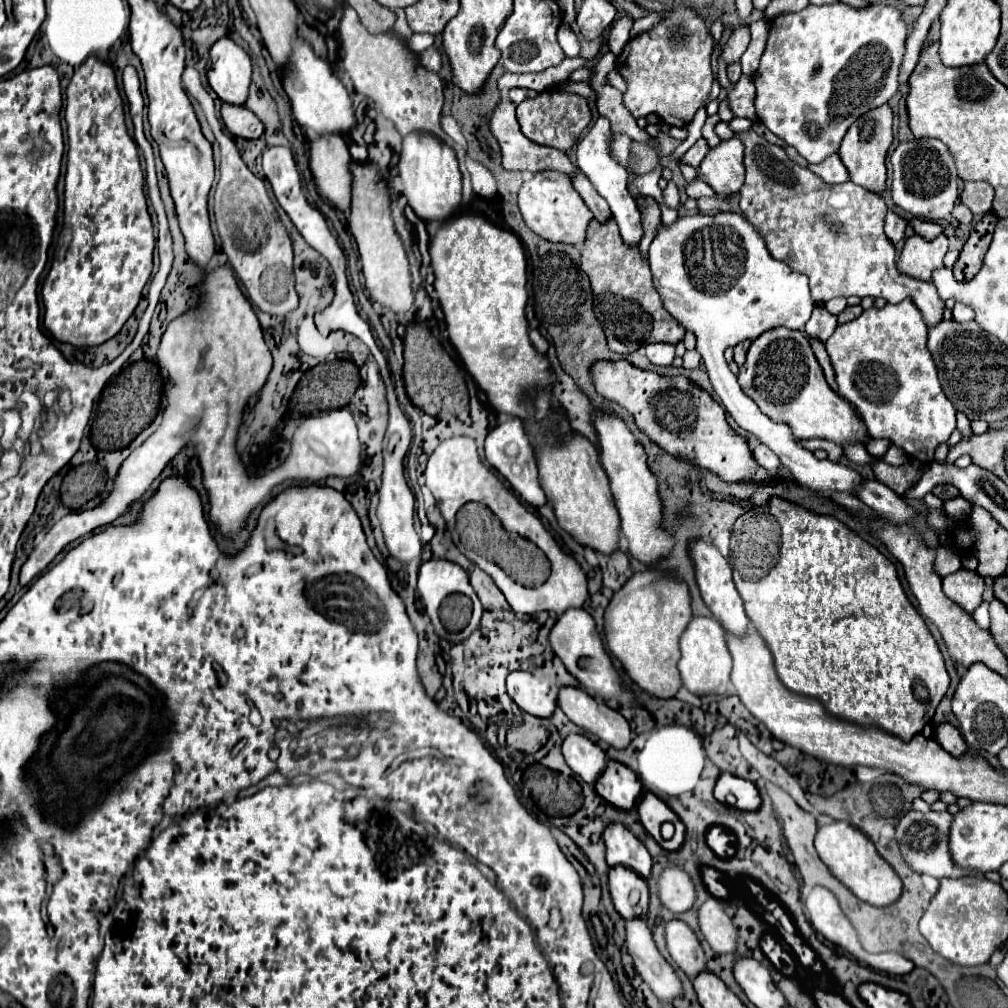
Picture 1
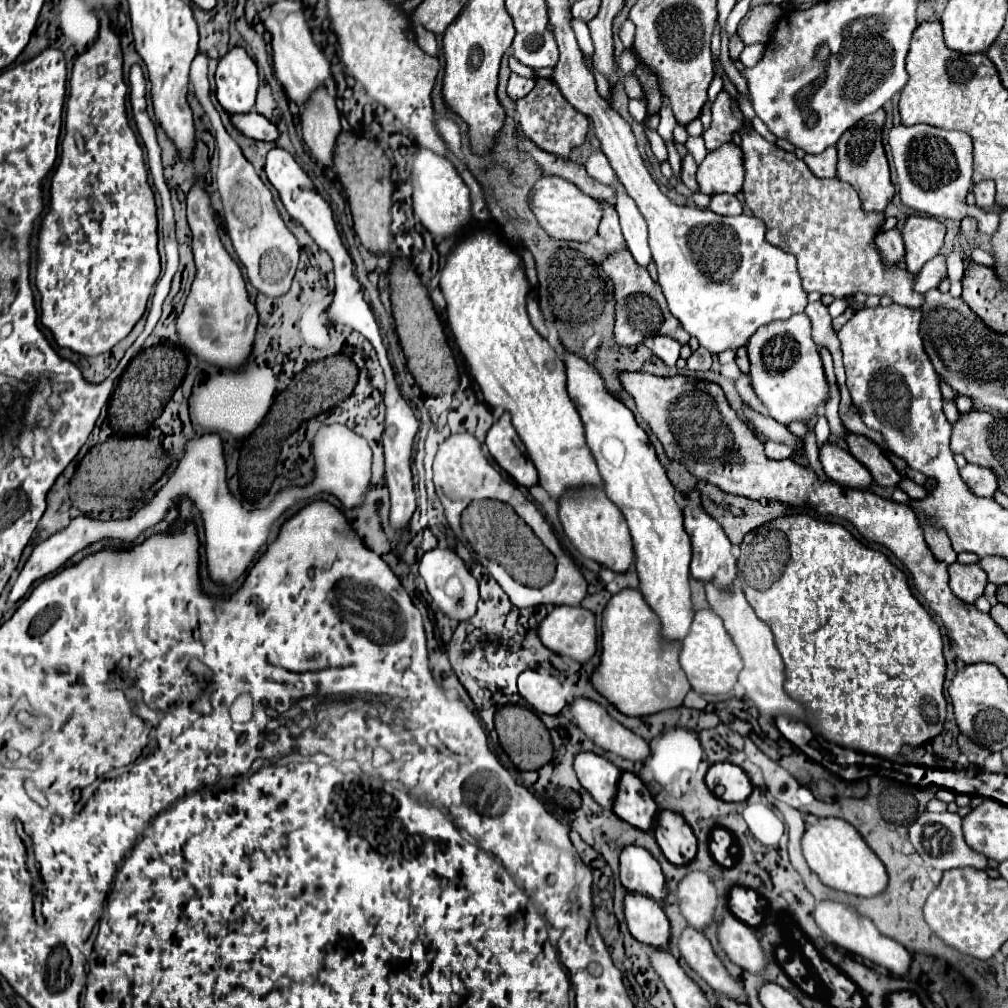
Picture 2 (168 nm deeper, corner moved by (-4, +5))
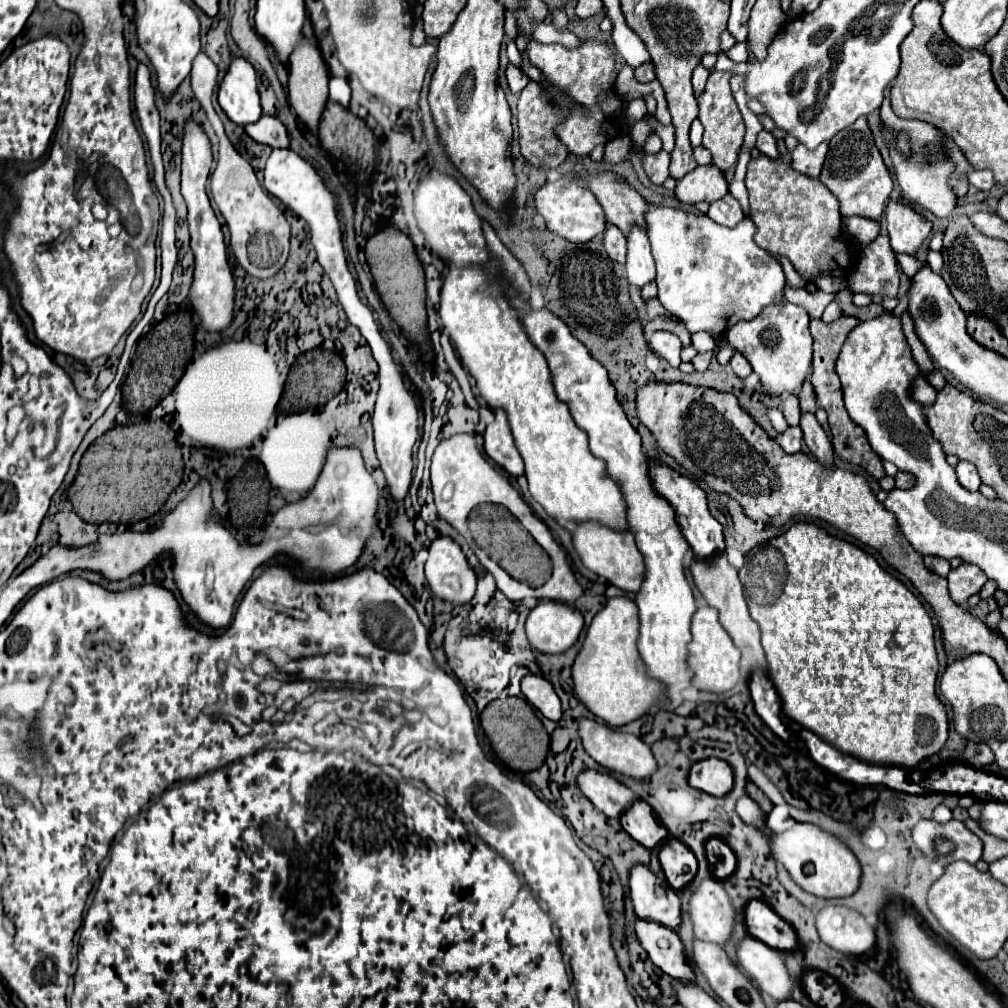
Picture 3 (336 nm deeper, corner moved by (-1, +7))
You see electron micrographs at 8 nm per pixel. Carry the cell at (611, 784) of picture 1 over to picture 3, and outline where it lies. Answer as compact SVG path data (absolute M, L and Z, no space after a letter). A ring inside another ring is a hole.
M640 798L634 802L634 806L630 806L630 810L626 810L626 814L622 814L620 824L636 842L650 850L668 838L668 830L662 826L652 806Z

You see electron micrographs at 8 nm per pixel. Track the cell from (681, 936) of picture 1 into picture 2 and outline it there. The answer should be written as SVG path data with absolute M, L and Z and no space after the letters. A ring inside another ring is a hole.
M685 928L679 938L679 950L685 962L719 994L739 1004L747 1004L747 994L743 986L727 972L723 962L711 948L711 942L705 934L697 932L695 928Z

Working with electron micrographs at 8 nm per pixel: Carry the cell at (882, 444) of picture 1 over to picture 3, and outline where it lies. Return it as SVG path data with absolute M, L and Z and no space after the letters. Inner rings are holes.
M924 556L924 564L926 564L926 568L928 570L932 570L932 572L936 572L936 574L940 574L940 576L948 576L948 572L950 572L950 562L948 560L944 560L944 558L934 558L934 556Z

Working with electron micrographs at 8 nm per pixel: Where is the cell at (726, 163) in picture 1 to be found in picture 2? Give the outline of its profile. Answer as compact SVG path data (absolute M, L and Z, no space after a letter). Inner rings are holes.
M725 144L705 156L699 164L697 184L701 194L737 194L743 186L743 154L735 144Z

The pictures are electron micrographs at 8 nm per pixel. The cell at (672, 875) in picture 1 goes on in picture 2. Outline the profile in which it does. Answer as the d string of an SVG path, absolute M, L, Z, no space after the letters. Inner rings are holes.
M705 872L687 874L677 888L679 908L689 926L703 932L711 922L717 906L717 890Z

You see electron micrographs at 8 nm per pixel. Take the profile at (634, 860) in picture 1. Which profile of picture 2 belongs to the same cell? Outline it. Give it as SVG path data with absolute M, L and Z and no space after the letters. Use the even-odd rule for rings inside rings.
M625 848L621 852L621 882L627 892L649 896L655 902L663 902L667 896L665 876L661 866L645 848Z

